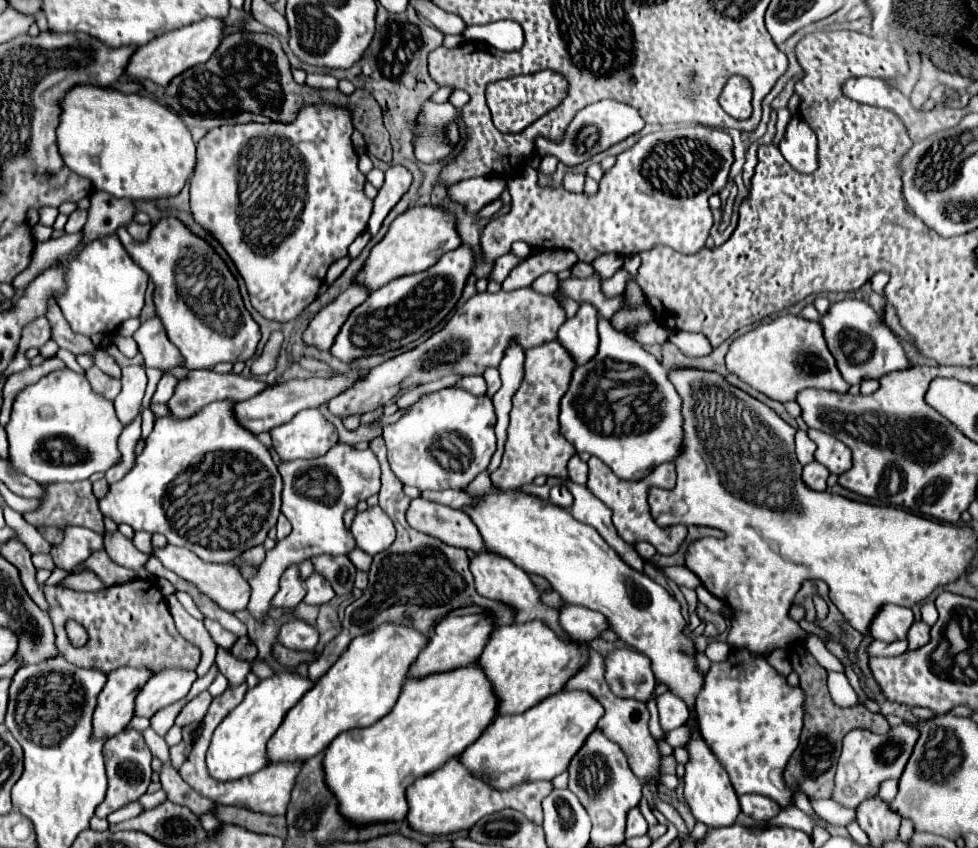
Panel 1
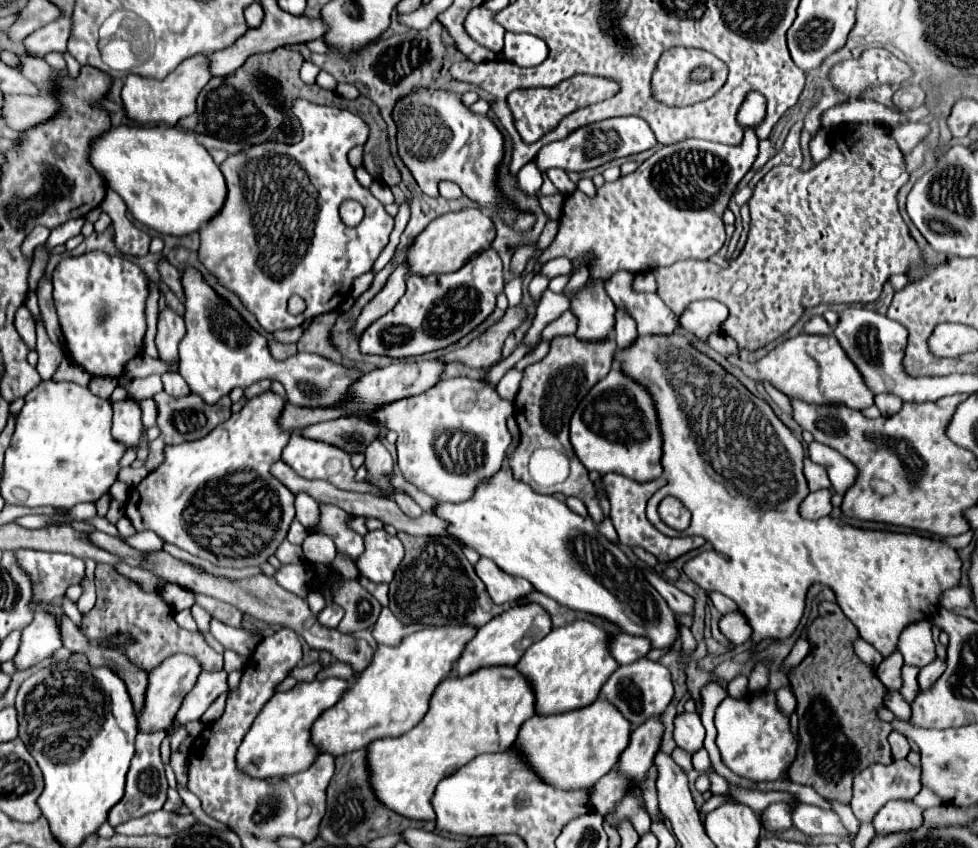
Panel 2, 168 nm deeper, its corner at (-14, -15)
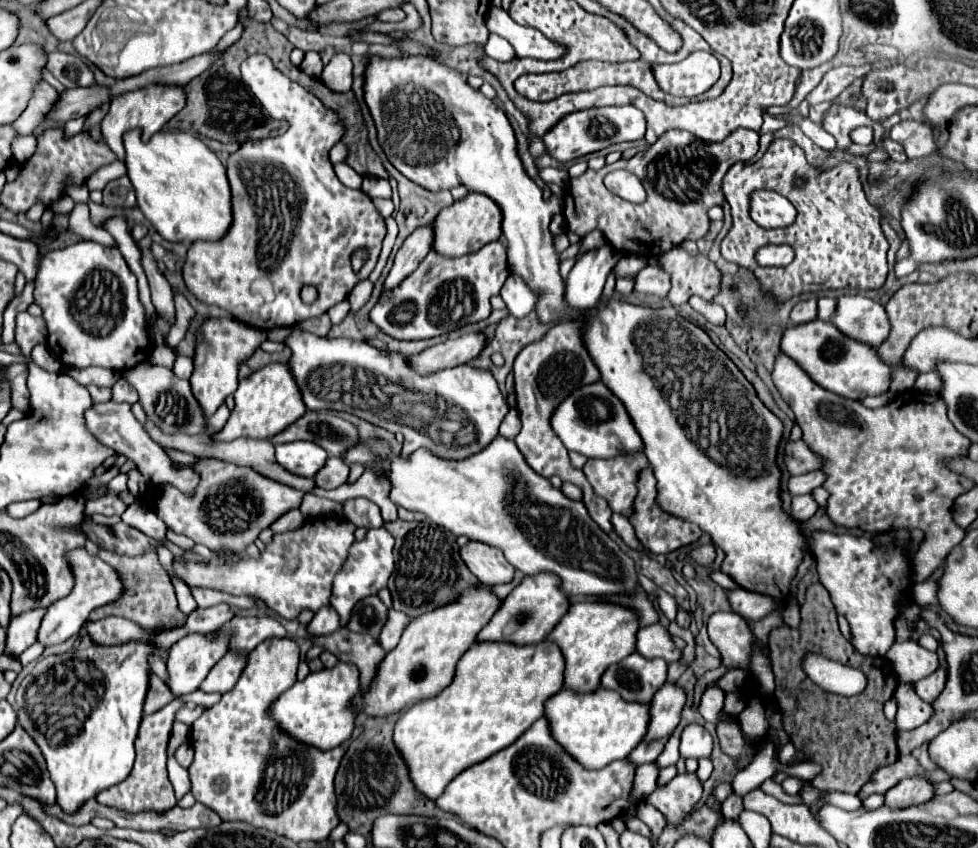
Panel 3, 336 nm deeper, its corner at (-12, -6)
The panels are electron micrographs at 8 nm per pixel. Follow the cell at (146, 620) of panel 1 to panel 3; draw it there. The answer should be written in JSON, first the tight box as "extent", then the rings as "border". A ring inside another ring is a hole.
{"extent":[90,550,186,630],"border":[[[100,550],[98,558],[102,558],[106,564],[114,566],[114,570],[118,570],[118,574],[122,574],[122,582],[126,582],[126,594],[122,594],[122,598],[100,606],[98,610],[90,612],[90,620],[102,620],[104,616],[124,616],[136,624],[140,624],[146,630],[174,630],[174,628],[182,628],[186,626],[186,616],[180,612],[178,602],[176,602],[176,594],[174,594],[174,586],[166,574],[166,570],[162,568],[162,564],[158,562],[156,552],[148,552],[144,556],[138,558],[130,558],[130,556],[120,556],[114,552],[106,552]]]}

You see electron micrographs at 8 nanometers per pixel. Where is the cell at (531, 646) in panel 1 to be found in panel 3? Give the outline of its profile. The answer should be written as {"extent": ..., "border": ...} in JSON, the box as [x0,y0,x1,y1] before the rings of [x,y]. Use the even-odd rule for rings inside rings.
{"extent":[548,602,638,694],"border":[[[580,602],[570,606],[564,618],[548,634],[548,640],[562,650],[566,660],[564,688],[582,694],[594,692],[600,686],[600,676],[606,672],[606,668],[634,652],[636,630],[638,616],[630,608],[608,602]]]}

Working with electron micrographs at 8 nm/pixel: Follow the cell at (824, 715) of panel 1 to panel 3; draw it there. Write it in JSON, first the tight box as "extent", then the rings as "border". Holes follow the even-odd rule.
{"extent":[770,584,898,794],"border":[[[812,584],[806,590],[806,602],[800,608],[800,628],[774,628],[770,632],[770,658],[776,674],[776,700],[784,712],[784,732],[794,742],[796,750],[808,760],[822,766],[822,772],[812,780],[816,788],[844,790],[856,794],[862,784],[868,782],[872,772],[880,768],[880,736],[882,736],[882,766],[896,762],[896,722],[886,720],[882,706],[892,698],[898,676],[886,658],[870,658],[858,654],[854,646],[842,636],[838,628],[838,614],[830,602],[830,594],[822,584]],[[816,652],[824,658],[858,668],[866,674],[868,686],[862,694],[852,698],[836,696],[814,686],[808,674],[802,670],[804,658]]]}

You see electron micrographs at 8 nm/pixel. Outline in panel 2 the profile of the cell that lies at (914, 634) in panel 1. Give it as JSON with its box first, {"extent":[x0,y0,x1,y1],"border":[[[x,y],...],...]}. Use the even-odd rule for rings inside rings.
{"extent":[918,659,946,691],"border":[[[936,659],[936,663],[930,663],[928,667],[922,667],[920,669],[920,675],[918,675],[918,683],[924,691],[930,691],[932,685],[940,679],[940,675],[944,673],[944,667],[946,663],[942,659]]]}

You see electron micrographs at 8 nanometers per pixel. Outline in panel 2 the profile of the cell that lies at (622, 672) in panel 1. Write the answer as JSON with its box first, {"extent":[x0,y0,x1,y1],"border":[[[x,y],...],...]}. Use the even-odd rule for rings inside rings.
{"extent":[602,659,674,727],"border":[[[642,659],[640,663],[620,665],[618,671],[614,671],[610,675],[610,679],[604,683],[602,693],[612,705],[618,707],[618,711],[634,727],[638,727],[640,723],[644,723],[644,719],[658,715],[668,707],[668,703],[674,695],[674,689],[672,689],[672,681],[670,681],[670,671],[664,665],[650,661],[650,659]]]}

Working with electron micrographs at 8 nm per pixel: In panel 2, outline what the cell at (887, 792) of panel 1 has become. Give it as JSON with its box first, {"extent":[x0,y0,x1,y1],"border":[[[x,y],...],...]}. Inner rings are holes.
{"extent":[912,787,942,809],"border":[[[922,787],[922,791],[920,791],[912,801],[914,801],[918,807],[922,807],[922,809],[930,809],[930,807],[942,805],[940,797],[938,797],[938,795],[934,795],[934,791],[930,791],[928,787]]]}

